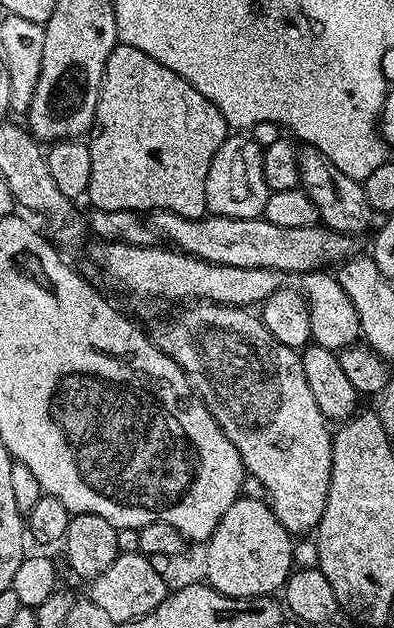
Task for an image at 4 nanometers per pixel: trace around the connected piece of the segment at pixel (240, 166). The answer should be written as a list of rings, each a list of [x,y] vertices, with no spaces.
[[[243,133],[228,134],[209,165],[205,181],[208,212],[221,217],[258,219],[265,209],[268,194],[263,168],[263,147],[251,139],[246,139]]]

